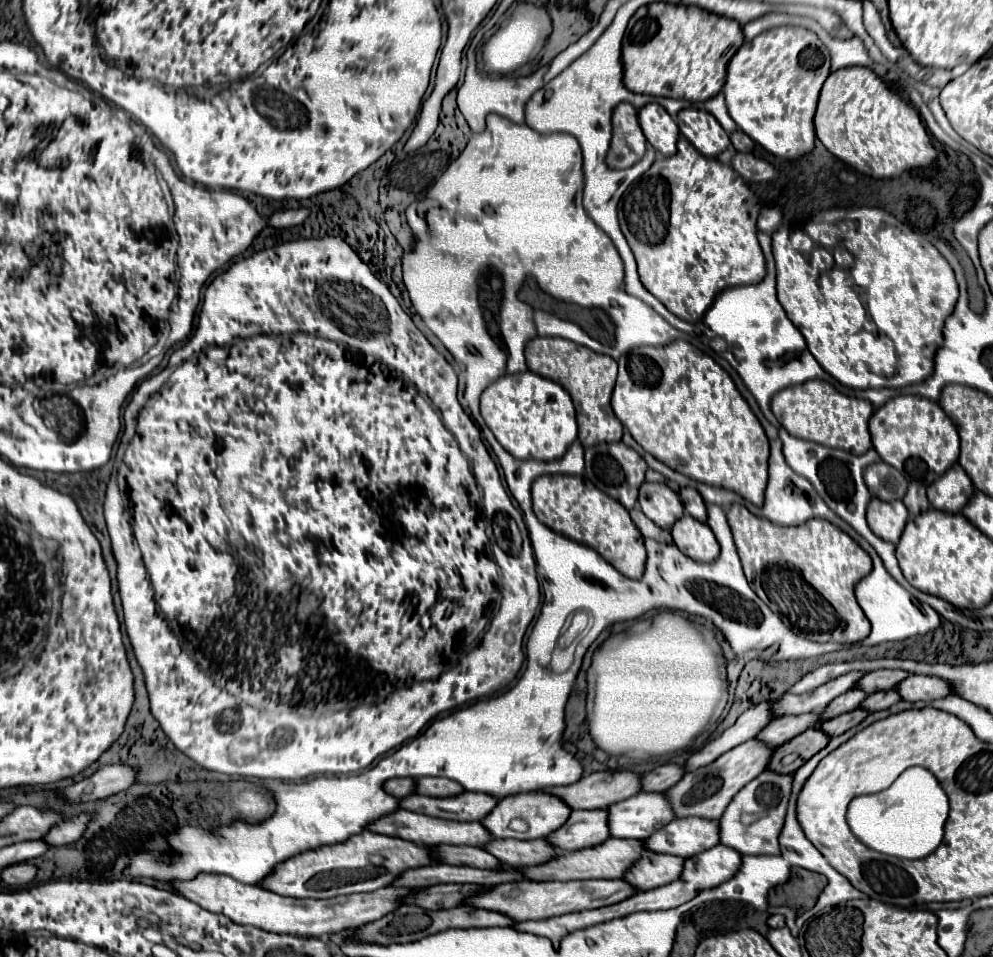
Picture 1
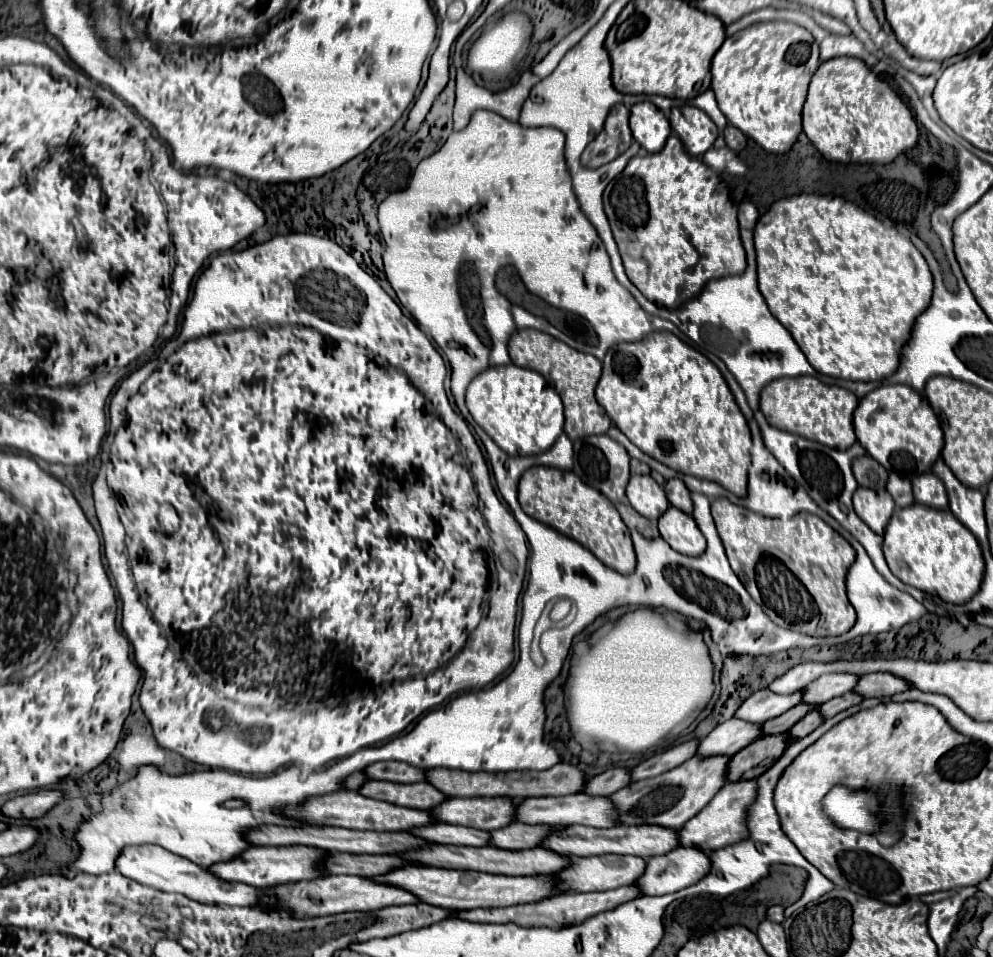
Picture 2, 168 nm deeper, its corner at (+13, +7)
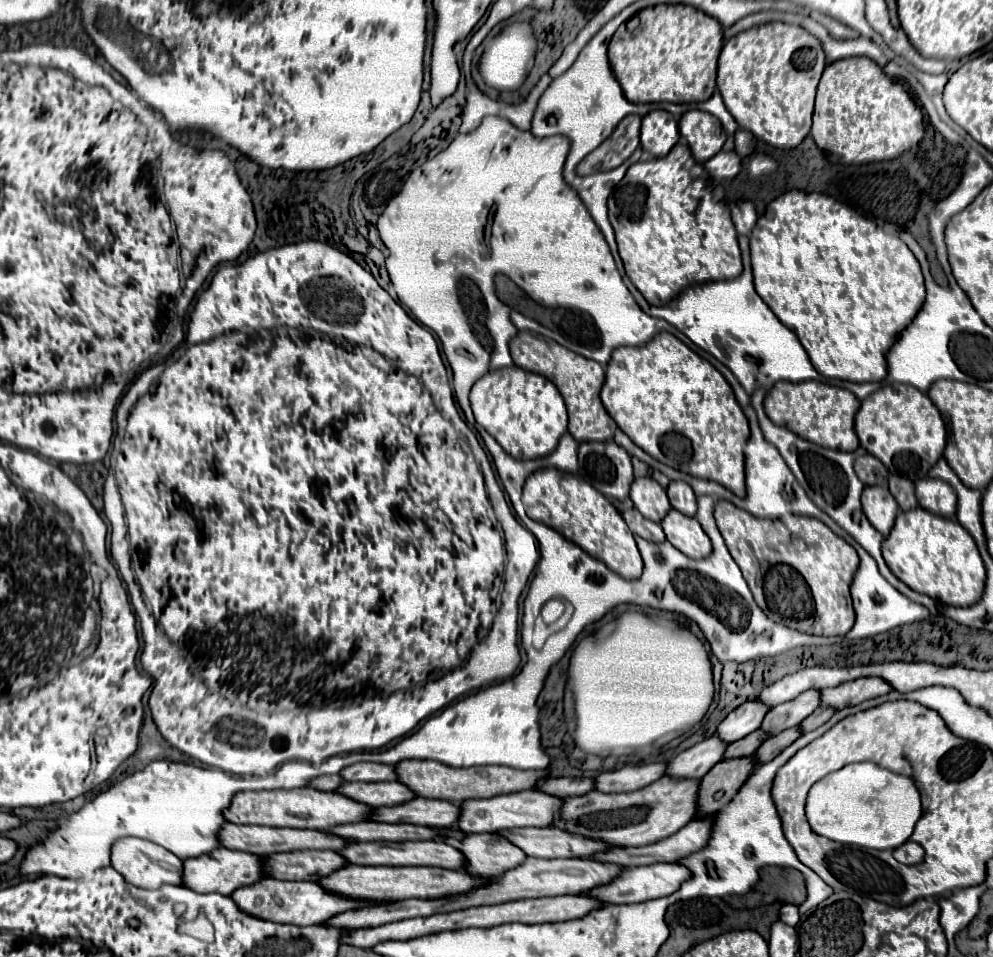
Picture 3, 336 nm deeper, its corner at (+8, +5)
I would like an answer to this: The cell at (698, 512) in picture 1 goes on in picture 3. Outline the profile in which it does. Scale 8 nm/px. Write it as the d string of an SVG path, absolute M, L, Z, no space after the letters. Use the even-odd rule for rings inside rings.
M671 482L667 488L671 506L687 516L695 516L697 504L695 504L695 494L687 482Z

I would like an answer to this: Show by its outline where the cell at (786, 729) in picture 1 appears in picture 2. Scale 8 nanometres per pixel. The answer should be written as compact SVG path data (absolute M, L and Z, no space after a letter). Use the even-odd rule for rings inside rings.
M730 718L718 724L706 738L700 740L696 756L710 758L710 756L730 756L742 750L758 738L758 726L750 722L742 722L738 718Z

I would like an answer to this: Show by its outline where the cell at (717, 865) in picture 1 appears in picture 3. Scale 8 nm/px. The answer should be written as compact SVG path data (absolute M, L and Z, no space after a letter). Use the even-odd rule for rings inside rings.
M659 862L659 864L649 864L649 866L639 866L639 868L625 868L621 872L619 878L615 878L611 884L607 886L599 886L593 888L589 892L589 896L599 898L603 902L611 902L611 904L631 904L631 902L647 902L653 898L661 898L661 896L669 896L673 892L677 892L681 888L683 882L687 882L687 878L691 878L691 870L685 868L683 864L675 862Z

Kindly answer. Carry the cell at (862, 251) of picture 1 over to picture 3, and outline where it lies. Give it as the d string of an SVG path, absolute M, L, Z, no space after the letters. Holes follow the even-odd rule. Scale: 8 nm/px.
M791 190L791 192L785 192L785 194L781 194L779 198L775 198L773 202L769 202L767 204L767 210L765 210L765 214L759 218L759 222L757 222L757 226L755 226L755 230L753 230L753 234L751 234L751 264L753 264L753 276L755 276L755 290L757 290L757 294L765 300L765 304L775 312L775 316L789 328L789 330L793 330L795 334L797 334L797 338L801 340L801 344L803 344L803 348L807 350L807 354L809 354L809 358L811 358L811 364L815 366L815 370L819 372L819 374L823 374L823 376L827 376L827 378L841 378L841 380L851 380L851 382L879 382L879 380L883 380L885 376L887 376L887 350L889 350L889 346L893 344L893 340L901 334L901 330L917 316L917 312L919 312L919 308L923 306L923 300L925 300L925 280L923 280L923 274L921 274L921 266L919 266L919 262L915 260L915 256L913 256L913 252L907 248L907 244L903 244L901 240L899 240L899 229L898 227L898 236L893 236L893 234L888 234L887 232L883 232L875 220L869 220L869 218L865 218L865 216L861 216L859 212L855 212L851 206L847 206L847 204L843 204L843 202L839 202L839 200L835 200L833 196L827 196L827 194L819 194L819 192L803 192L803 190Z

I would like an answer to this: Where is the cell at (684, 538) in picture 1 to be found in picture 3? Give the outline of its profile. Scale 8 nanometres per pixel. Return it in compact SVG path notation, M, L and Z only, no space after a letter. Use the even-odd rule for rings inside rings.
M669 510L669 514L661 522L667 540L689 558L705 558L711 554L711 540L703 532L701 524L693 516L685 516L677 510Z

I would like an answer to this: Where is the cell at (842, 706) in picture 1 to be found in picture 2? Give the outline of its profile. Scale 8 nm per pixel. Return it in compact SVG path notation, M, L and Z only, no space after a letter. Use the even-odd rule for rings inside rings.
M794 706L794 710L788 710L786 714L772 718L770 722L762 724L762 736L766 734L784 734L790 730L790 726L794 726L794 722L798 722L806 712L810 712L810 706Z

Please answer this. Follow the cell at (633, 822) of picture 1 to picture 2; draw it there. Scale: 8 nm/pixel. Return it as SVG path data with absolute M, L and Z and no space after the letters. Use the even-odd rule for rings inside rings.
M568 794L568 796L542 796L542 798L522 798L516 802L514 822L522 824L546 824L546 826L570 826L570 824L584 824L584 826L614 826L614 808L608 806L608 798L586 798L582 794Z

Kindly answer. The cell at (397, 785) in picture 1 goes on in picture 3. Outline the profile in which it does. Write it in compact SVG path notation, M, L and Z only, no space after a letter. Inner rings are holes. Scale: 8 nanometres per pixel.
M333 774L333 776L319 776L319 780L315 778L311 786L317 790L337 790L341 784L343 784L343 778L339 774Z

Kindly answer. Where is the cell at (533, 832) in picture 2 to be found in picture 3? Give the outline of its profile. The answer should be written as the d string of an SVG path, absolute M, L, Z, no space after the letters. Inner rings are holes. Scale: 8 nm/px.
M469 834L465 840L461 842L453 842L467 858L467 872L469 874L475 874L475 876L485 876L487 872L493 876L493 878L499 878L503 872L523 864L523 850L521 848L515 848L515 844L507 842L505 836L499 836L499 834Z

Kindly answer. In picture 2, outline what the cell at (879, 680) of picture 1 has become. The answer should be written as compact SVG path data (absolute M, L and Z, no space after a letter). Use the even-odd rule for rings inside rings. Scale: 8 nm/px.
M824 674L822 678L802 688L802 702L812 708L818 708L820 704L832 700L834 696L842 696L850 692L856 680L858 676L852 676L852 674Z

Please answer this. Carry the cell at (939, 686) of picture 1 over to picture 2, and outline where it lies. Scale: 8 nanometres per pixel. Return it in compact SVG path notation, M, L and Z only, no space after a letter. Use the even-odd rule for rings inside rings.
M864 674L858 678L854 692L862 698L874 698L874 696L892 696L898 692L904 692L910 688L906 680L898 680L892 674Z

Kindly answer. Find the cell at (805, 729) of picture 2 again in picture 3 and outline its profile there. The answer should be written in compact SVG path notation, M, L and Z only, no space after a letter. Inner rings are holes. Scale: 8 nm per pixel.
M801 726L783 730L783 732L779 732L779 734L767 738L767 740L761 744L761 748L755 752L757 766L759 766L759 764L765 764L765 762L769 762L769 760L773 760L775 756L779 756L779 752L783 752L783 748L791 746L799 736L803 736Z

